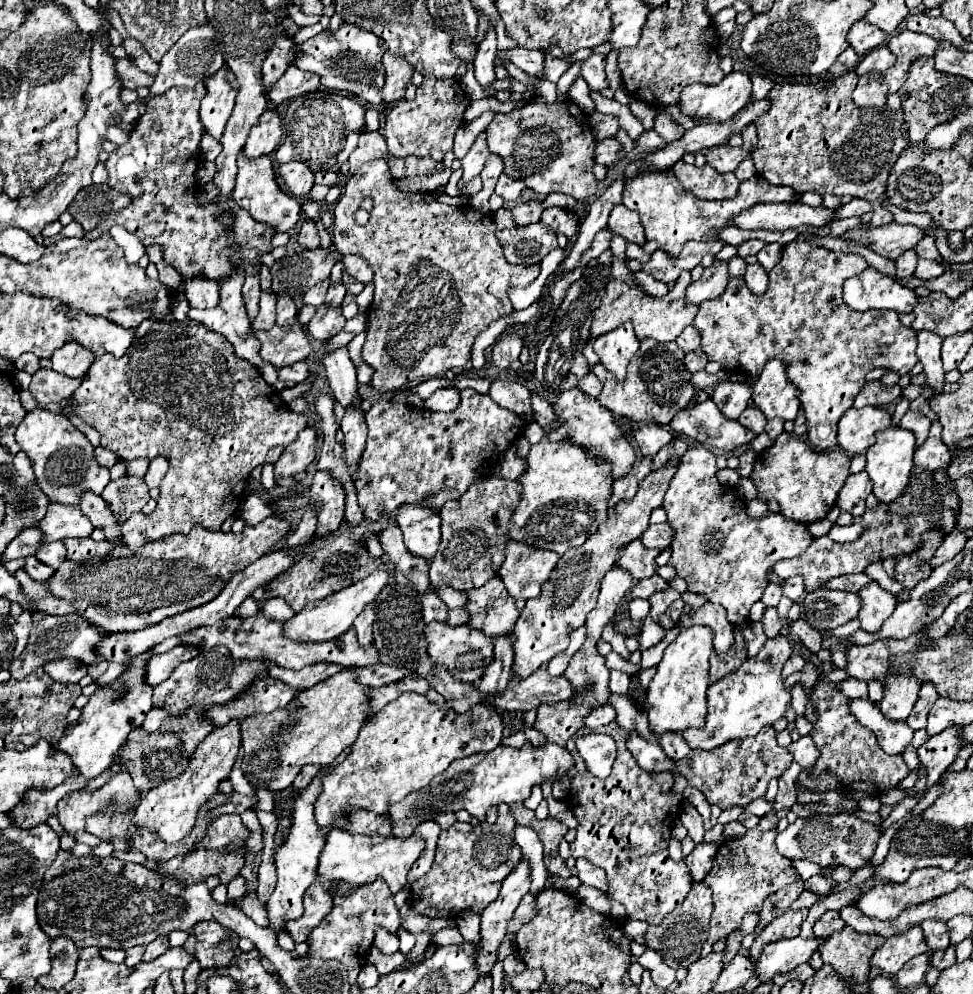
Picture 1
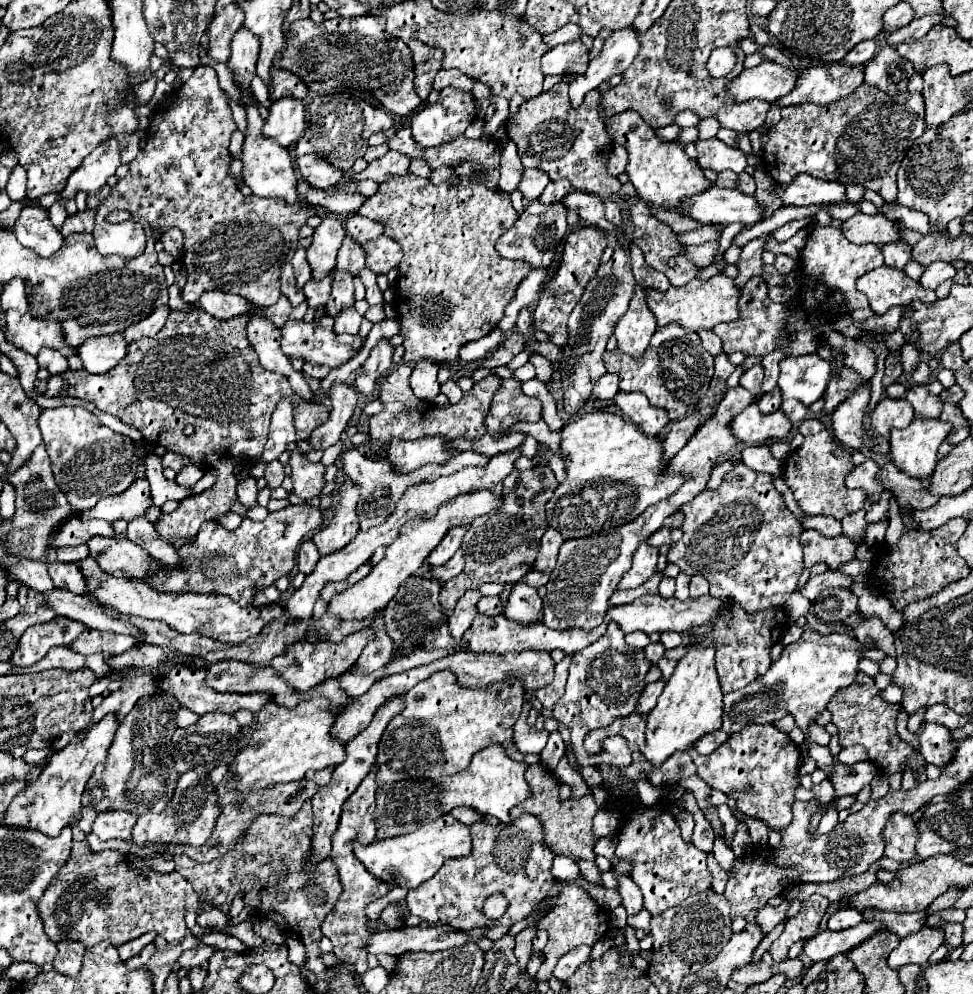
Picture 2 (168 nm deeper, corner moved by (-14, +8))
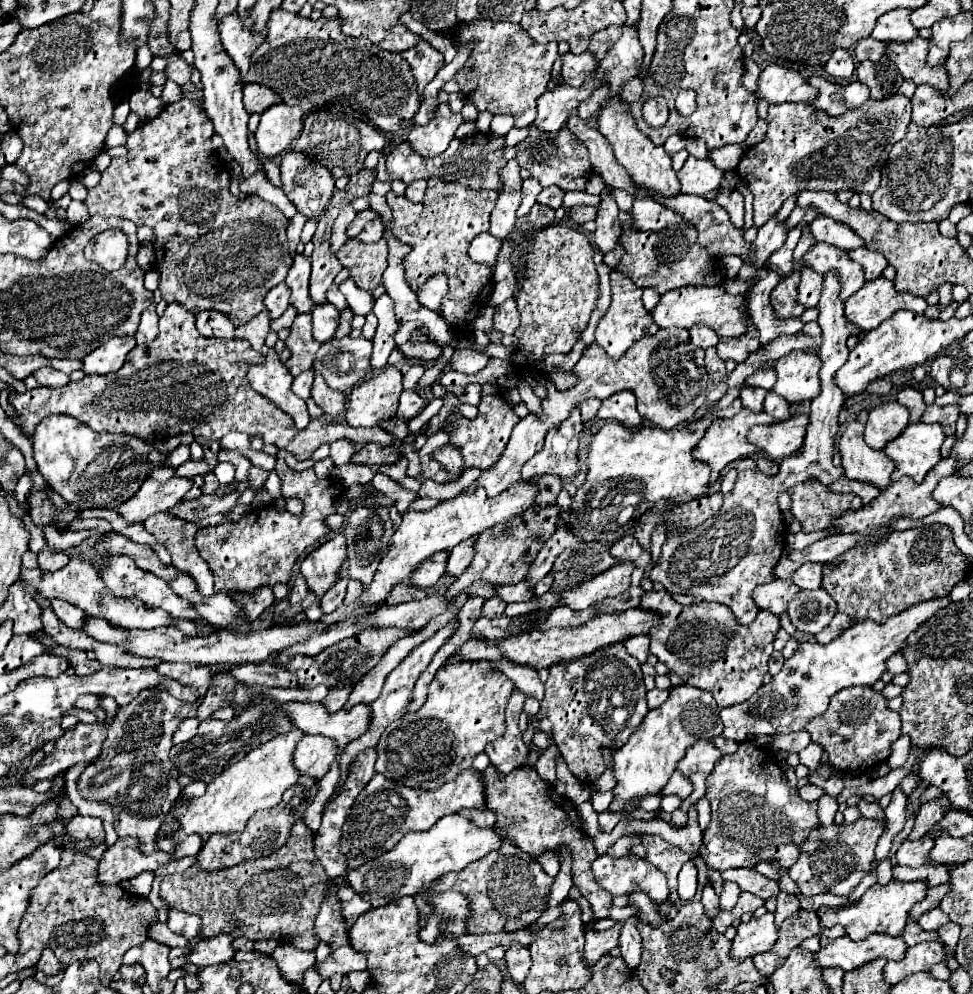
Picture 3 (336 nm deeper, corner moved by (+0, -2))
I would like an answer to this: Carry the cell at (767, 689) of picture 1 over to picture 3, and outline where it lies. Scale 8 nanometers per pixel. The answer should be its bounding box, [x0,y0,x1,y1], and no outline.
[720,598,950,742]

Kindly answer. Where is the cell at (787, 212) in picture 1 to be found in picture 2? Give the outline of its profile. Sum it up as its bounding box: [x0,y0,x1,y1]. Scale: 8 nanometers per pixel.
[682,186,764,224]

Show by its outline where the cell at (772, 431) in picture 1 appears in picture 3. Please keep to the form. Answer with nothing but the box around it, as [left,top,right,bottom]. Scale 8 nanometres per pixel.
[764,392,790,420]

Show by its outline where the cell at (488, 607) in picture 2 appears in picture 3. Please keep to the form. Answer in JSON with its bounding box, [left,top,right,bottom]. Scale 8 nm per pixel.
[482,598,506,618]

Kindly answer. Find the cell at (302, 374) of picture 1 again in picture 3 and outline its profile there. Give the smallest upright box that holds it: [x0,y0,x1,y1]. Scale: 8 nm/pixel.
[292,370,314,400]

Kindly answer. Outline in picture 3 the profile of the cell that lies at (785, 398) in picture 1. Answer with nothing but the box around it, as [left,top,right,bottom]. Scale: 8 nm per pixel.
[774,352,822,404]

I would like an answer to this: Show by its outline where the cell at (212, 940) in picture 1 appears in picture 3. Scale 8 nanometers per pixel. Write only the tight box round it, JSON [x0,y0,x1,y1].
[166,910,200,940]

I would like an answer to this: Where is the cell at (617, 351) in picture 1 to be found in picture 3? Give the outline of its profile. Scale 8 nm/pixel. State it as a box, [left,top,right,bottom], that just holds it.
[594,272,658,358]

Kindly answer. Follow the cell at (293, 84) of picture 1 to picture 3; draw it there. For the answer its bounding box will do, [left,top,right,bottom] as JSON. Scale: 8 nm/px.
[244,84,282,114]

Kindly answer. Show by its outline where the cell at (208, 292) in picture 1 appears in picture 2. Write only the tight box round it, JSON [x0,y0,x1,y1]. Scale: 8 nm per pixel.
[200,290,250,320]

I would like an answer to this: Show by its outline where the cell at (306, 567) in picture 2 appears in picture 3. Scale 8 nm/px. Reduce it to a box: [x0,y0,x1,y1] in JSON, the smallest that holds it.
[288,574,308,604]

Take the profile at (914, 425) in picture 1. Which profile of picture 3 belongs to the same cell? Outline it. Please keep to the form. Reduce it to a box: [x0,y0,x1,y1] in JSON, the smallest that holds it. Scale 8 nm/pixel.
[898,388,926,422]

